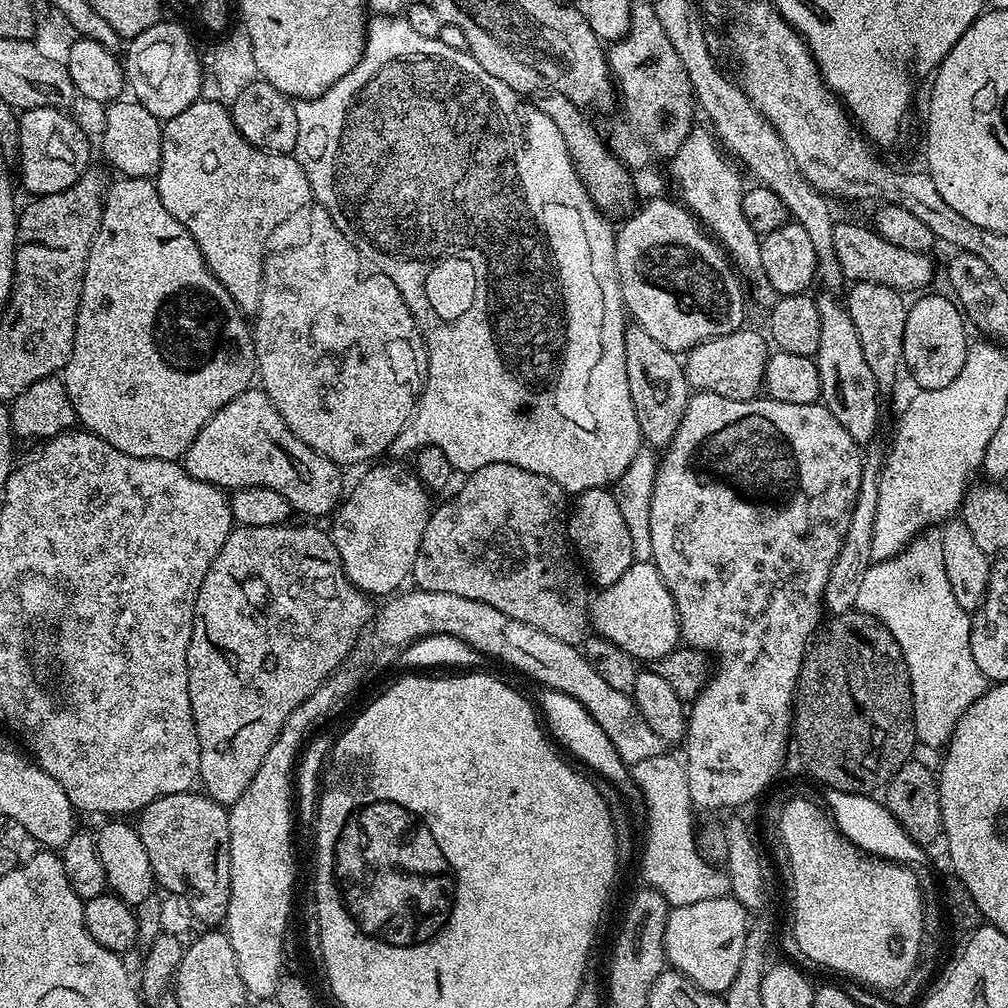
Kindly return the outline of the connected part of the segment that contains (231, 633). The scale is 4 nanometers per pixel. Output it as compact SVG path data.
M236 526L233 527L225 545L218 552L218 558L210 562L210 570L206 570L206 578L202 578L202 586L198 590L198 598L194 606L194 622L190 634L190 646L188 647L188 693L190 694L190 706L192 717L196 723L198 734L198 746L200 747L200 771L199 783L203 791L211 800L216 800L225 806L236 803L238 798L250 786L254 774L258 774L258 766L270 754L270 746L274 745L278 738L286 718L314 690L318 690L337 667L344 664L345 660L357 647L357 640L364 635L374 615L374 604L371 599L360 589L355 588L350 578L344 573L344 567L340 561L338 550L334 546L331 535L320 528L292 528L293 526Z

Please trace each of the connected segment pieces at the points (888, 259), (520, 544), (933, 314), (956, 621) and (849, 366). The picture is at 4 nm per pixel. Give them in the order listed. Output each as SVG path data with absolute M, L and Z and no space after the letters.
M836 222L834 228L834 251L845 281L874 282L882 286L890 286L901 294L909 294L915 288L924 288L936 276L936 264L927 252L911 252L902 250L902 246L894 246L894 242L886 242L876 233L875 227L864 224L842 224Z
M506 462L482 466L465 480L468 481L460 492L454 493L445 504L431 509L412 567L411 579L416 580L415 587L488 603L511 619L542 630L561 642L583 645L590 635L590 595L585 573L568 539L569 493L558 486L558 482L542 478L542 474Z
M930 294L911 303L903 332L903 356L907 371L909 368L921 391L948 386L961 373L969 347L964 320L950 299Z
M936 530L921 532L897 556L891 556L889 560L878 560L869 564L866 575L862 577L862 583L858 585L855 611L865 612L874 618L878 618L878 622L882 622L882 626L886 626L886 630L890 630L890 634L894 634L894 638L906 658L906 666L910 670L910 686L912 687L912 697L914 698L914 730L916 731L917 741L923 747L925 744L928 748L943 749L947 745L949 738L954 734L960 715L978 698L982 698L982 694L988 691L990 682L984 677L982 670L978 670L978 662L974 662L974 650L970 650L972 616L966 610L962 610L962 606L958 606L958 601L954 598L953 591L950 590L950 581L946 578L946 565L942 562L942 538L940 537L940 532Z
M817 295L815 297L818 306L820 341L814 359L820 379L820 400L824 407L830 410L830 414L834 414L834 418L838 418L838 422L842 422L842 430L846 430L850 434L850 438L854 438L856 444L867 446L877 439L876 427L880 424L880 400L876 397L878 389L874 382L874 374L871 372L870 366L866 366L866 357L862 354L862 342L858 342L858 330L854 330L854 322L850 322L847 307L841 301L839 304L832 297L835 295L824 295L828 296Z

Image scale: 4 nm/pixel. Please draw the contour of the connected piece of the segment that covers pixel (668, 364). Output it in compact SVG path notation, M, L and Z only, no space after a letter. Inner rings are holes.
M632 322L624 329L626 346L626 378L630 386L630 398L638 418L640 435L645 445L653 449L663 449L674 438L690 395L688 375L684 373L681 357L675 352L666 350L662 342L654 342L642 326Z

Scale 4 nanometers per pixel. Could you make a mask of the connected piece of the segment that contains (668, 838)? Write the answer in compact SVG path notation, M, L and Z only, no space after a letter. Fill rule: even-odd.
M669 754L645 758L631 765L632 781L640 788L643 807L652 804L652 844L642 844L644 876L653 889L665 897L672 908L690 906L690 902L706 902L710 898L729 895L728 873L704 861L696 849L696 828L692 825L690 778L684 764Z

